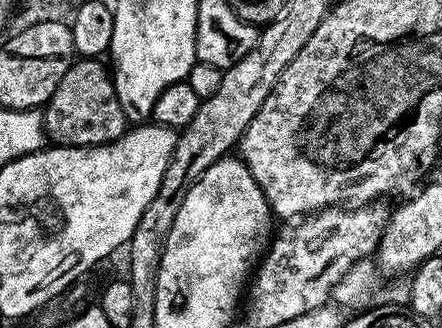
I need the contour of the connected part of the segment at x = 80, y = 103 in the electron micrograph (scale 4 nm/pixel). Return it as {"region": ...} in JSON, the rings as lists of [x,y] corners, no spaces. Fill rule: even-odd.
{"region":[[[94,57],[76,59],[66,75],[62,75],[62,83],[58,83],[54,95],[42,109],[44,131],[52,145],[108,145],[117,141],[129,128],[130,122],[122,111],[122,103],[118,103],[113,74],[104,63]]]}

